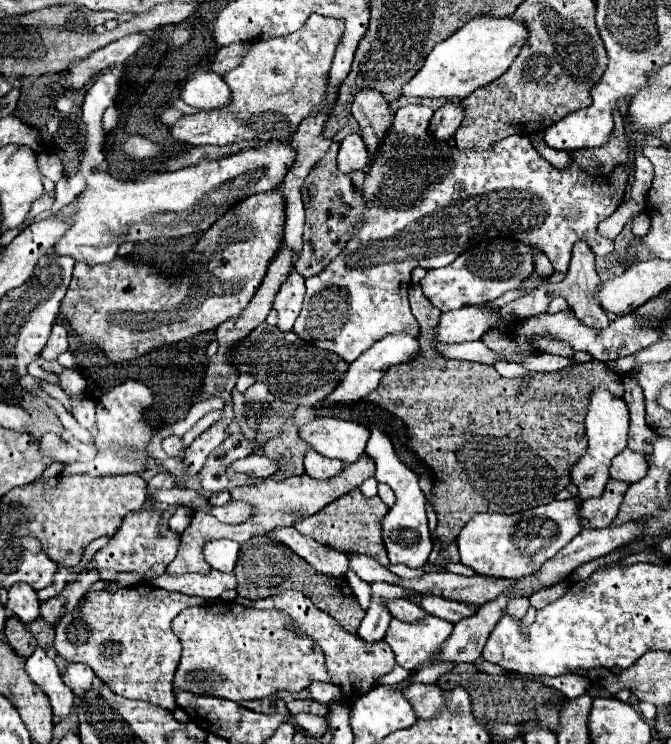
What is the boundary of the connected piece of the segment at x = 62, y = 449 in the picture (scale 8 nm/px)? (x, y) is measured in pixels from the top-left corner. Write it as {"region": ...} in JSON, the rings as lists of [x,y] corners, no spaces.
{"region":[[[53,432],[43,434],[39,452],[41,452],[41,456],[51,456],[53,460],[62,464],[71,464],[76,461],[78,456],[77,450],[70,448],[61,436],[57,436]]]}

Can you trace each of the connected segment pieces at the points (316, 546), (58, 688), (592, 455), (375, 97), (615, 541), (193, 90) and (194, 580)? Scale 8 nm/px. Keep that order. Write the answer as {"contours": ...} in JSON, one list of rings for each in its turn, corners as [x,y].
{"contours":[[[[279,528],[267,534],[271,540],[283,542],[289,546],[295,554],[305,558],[315,570],[327,574],[327,576],[345,576],[347,574],[347,558],[345,554],[337,550],[329,550],[327,546],[315,542],[313,538],[307,538],[299,534],[295,528]]],[[[37,648],[33,652],[33,656],[29,656],[25,660],[25,670],[29,674],[29,678],[41,688],[41,692],[49,698],[49,704],[53,708],[53,716],[55,722],[61,722],[65,718],[69,718],[71,710],[73,710],[73,692],[63,684],[61,674],[55,666],[55,662],[45,654],[45,650]]],[[[597,388],[591,394],[591,404],[589,404],[587,418],[585,418],[585,430],[587,430],[587,440],[589,440],[587,454],[583,458],[579,458],[579,462],[571,470],[571,480],[579,488],[579,498],[581,500],[597,498],[597,496],[603,494],[605,484],[609,482],[611,460],[627,448],[627,432],[629,432],[627,404],[621,398],[613,396],[611,392],[607,392],[603,388]]],[[[367,88],[355,96],[351,112],[361,128],[369,158],[373,160],[373,152],[377,152],[377,144],[385,140],[385,132],[389,132],[387,128],[389,124],[393,124],[395,112],[389,108],[389,104],[379,92]]],[[[643,524],[609,526],[609,528],[603,528],[603,530],[587,530],[587,528],[581,530],[581,536],[575,536],[561,552],[557,552],[557,556],[555,556],[553,560],[547,560],[545,566],[543,566],[539,572],[535,572],[535,574],[525,576],[525,578],[519,580],[517,586],[523,590],[521,596],[527,596],[527,598],[529,598],[533,592],[561,582],[563,578],[567,578],[567,576],[569,576],[575,568],[579,568],[581,564],[585,564],[585,562],[589,562],[589,560],[595,560],[595,558],[601,558],[601,556],[605,556],[605,554],[609,554],[609,552],[613,552],[613,550],[617,550],[617,548],[633,542],[633,540],[641,534],[641,530],[643,530]]],[[[191,72],[181,86],[181,100],[197,110],[221,110],[229,106],[229,86],[215,72]]],[[[211,570],[205,576],[203,574],[183,574],[183,576],[163,574],[151,580],[151,584],[169,592],[181,592],[181,594],[203,596],[203,598],[219,598],[225,590],[233,590],[237,586],[237,580],[235,580],[235,574],[221,574],[217,570]]]]}

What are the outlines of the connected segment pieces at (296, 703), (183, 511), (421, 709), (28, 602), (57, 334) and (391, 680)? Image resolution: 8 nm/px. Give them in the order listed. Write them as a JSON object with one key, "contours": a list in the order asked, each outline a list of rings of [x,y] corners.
{"contours":[[[[291,700],[287,702],[287,710],[291,714],[299,714],[299,712],[327,712],[327,706],[315,702],[315,700]]],[[[179,506],[179,510],[175,510],[175,514],[169,518],[169,528],[173,532],[181,534],[191,524],[191,516],[193,516],[193,512],[189,512],[189,508]]],[[[409,684],[405,688],[405,698],[413,704],[415,716],[419,720],[433,720],[433,716],[437,716],[445,706],[445,694],[435,684]]],[[[15,584],[9,590],[9,602],[7,608],[23,622],[23,624],[31,624],[33,620],[37,620],[37,616],[41,614],[39,610],[39,598],[37,592],[33,588],[29,588],[29,584]]],[[[55,324],[53,330],[51,330],[51,336],[47,340],[47,346],[41,352],[41,358],[43,360],[57,360],[57,356],[63,354],[67,350],[67,346],[69,346],[67,336],[69,336],[67,328],[63,324]]],[[[395,666],[389,674],[385,674],[385,676],[377,678],[377,686],[381,686],[381,684],[399,684],[399,682],[405,682],[405,678],[407,678],[407,676],[409,676],[409,672],[407,672],[405,668]]]]}

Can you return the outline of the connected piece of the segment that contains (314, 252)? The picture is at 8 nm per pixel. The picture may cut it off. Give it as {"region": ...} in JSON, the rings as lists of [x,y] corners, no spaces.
{"region":[[[333,142],[327,154],[311,168],[309,176],[301,186],[303,204],[305,204],[305,232],[303,232],[303,250],[297,262],[297,272],[303,278],[315,276],[323,270],[345,244],[353,238],[353,220],[361,220],[361,212],[365,212],[365,200],[361,196],[363,172],[343,174],[337,168],[337,150],[339,144]]]}

